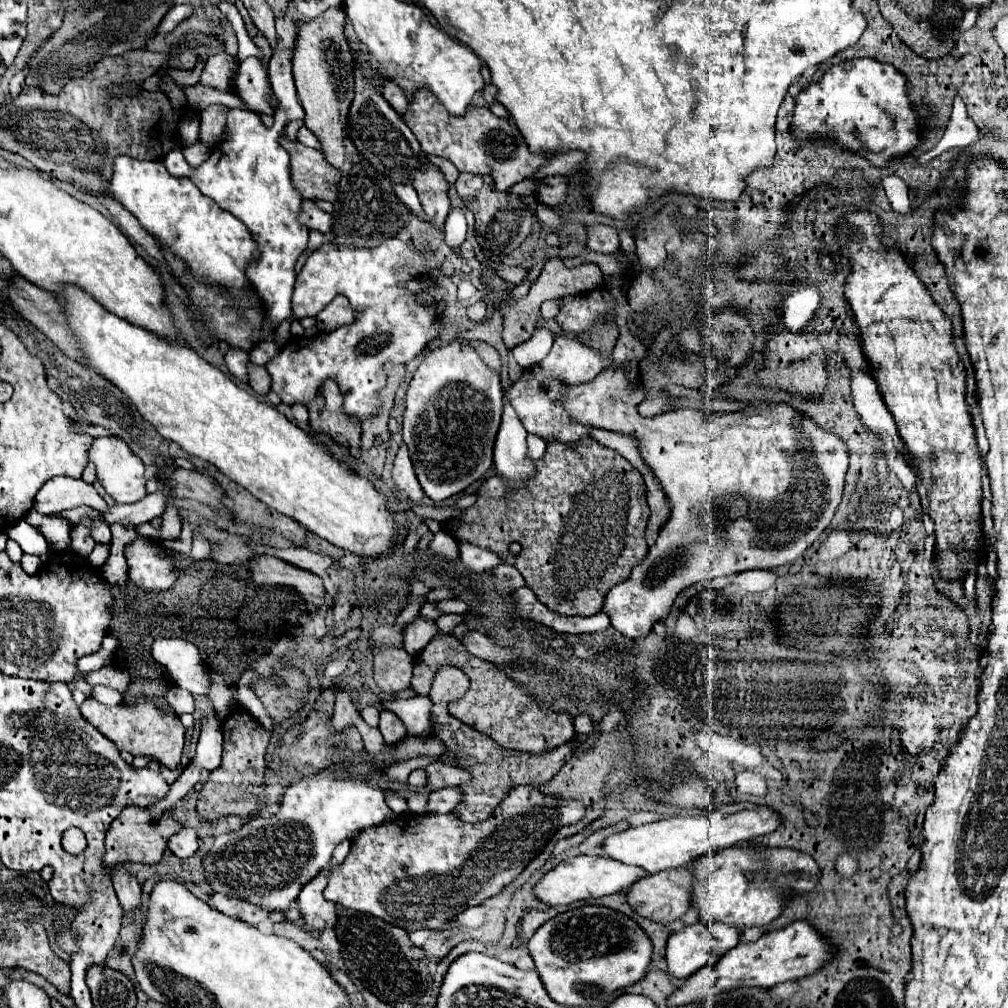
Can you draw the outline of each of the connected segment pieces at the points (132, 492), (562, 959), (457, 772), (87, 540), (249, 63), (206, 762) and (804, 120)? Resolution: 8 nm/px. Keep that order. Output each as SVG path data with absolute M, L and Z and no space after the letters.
M98 437L90 447L90 461L96 465L98 481L104 485L106 493L118 503L128 505L136 503L146 495L144 489L144 463L138 455L130 451L130 447L118 437Z
M584 905L546 921L528 941L528 951L548 995L566 1007L592 1007L614 991L638 983L652 963L652 941L628 915L602 907Z
M432 763L426 767L426 771L428 771L428 785L426 785L428 791L460 785L470 779L470 773L466 773L466 769L444 765L444 763Z
M82 521L80 525L74 525L72 531L70 531L70 539L72 539L74 553L80 555L82 559L86 559L92 553L94 539L90 535L90 523L88 521Z
M258 57L244 59L240 63L238 79L234 81L236 81L236 95L244 99L248 109L264 115L274 115L274 107L270 105L272 85L266 63L262 63Z
M212 713L210 717L202 719L202 733L198 739L196 757L190 761L190 765L180 775L186 783L198 783L200 771L208 769L214 771L220 765L222 759L222 723Z
M852 59L844 65L834 65L824 73L820 81L812 81L796 97L796 109L790 127L798 139L834 137L852 151L866 155L876 167L884 167L892 157L908 153L918 141L918 115L910 109L906 77L900 71L894 71L894 67L888 63L878 63L874 59Z

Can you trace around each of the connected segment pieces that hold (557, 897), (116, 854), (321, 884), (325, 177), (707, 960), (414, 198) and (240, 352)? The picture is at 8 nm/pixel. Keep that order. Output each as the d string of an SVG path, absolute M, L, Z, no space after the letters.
M580 855L574 859L566 859L560 865L556 865L552 871L548 871L540 883L534 887L534 895L548 903L548 905L570 905L574 901L584 901L590 897L604 897L620 891L628 891L636 881L648 877L640 867L632 867L626 863L620 863L610 857L600 857L600 855Z
M126 807L110 825L106 833L106 851L102 855L102 865L106 869L112 869L122 863L146 863L154 865L162 861L162 855L168 847L170 837L180 829L180 823L172 819L170 815L164 815L158 823L150 823L150 817L146 815L146 809L142 807Z
M326 867L326 871L322 871L322 875L318 875L318 879L312 879L298 895L298 911L306 923L308 929L314 929L318 933L324 931L324 927L336 927L338 923L338 913L336 913L336 905L326 901L322 897L322 891L326 887L326 873L330 867Z
M284 135L282 147L286 147L286 151L290 153L292 179L294 185L302 189L302 195L306 199L322 199L334 203L338 199L338 183L342 175L326 161L324 153L302 143L288 141Z
M698 921L694 925L686 925L684 929L672 933L670 939L668 939L668 945L666 945L668 971L674 977L678 977L678 979L688 979L698 969L702 969L706 965L718 963L718 959L726 951L730 951L732 947L736 947L740 943L740 939L742 939L742 929L738 929L734 925L726 925L726 923L704 923L704 921Z
M396 185L396 193L400 197L400 201L412 211L416 213L418 217L424 217L424 209L422 209L422 203L418 199L418 195L414 193L414 189L410 185Z
M234 347L234 349L228 349L226 351L226 367L228 371L242 379L242 381L248 381L248 361L250 361L250 353L248 349L242 349L242 347Z

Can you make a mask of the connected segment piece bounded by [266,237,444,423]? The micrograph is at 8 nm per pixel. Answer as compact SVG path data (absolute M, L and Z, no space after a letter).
M390 237L372 249L326 241L320 249L312 251L296 279L292 297L294 315L318 315L336 295L344 295L352 309L356 309L358 317L350 325L316 335L312 341L290 341L280 349L274 361L266 363L266 371L272 377L272 391L282 403L308 405L318 397L322 383L334 379L344 395L344 415L358 419L360 423L378 415L382 407L380 391L386 389L384 365L406 365L444 329L440 323L444 301L424 305L404 287L412 277L432 275L432 271L440 267L434 257L436 253L428 245L420 247L400 241L398 237Z

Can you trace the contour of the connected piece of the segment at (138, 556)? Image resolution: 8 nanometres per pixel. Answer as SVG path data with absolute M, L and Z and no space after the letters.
M138 537L126 547L126 559L130 579L146 591L164 591L176 581L174 559L156 541Z

